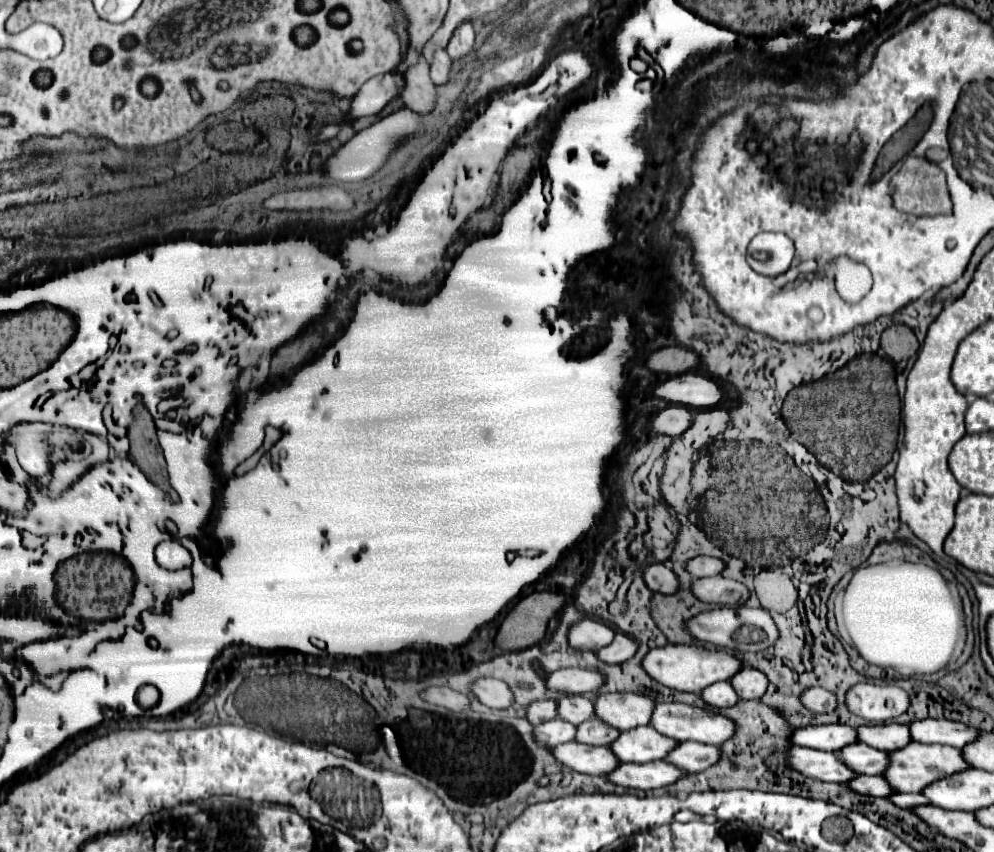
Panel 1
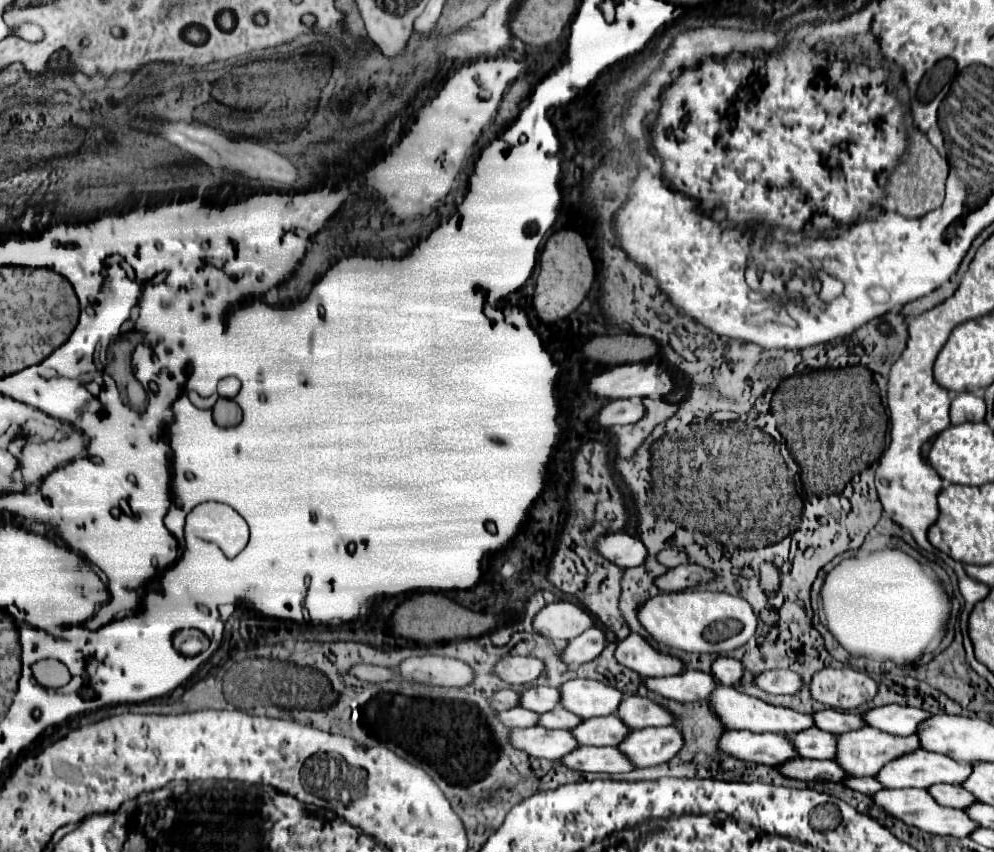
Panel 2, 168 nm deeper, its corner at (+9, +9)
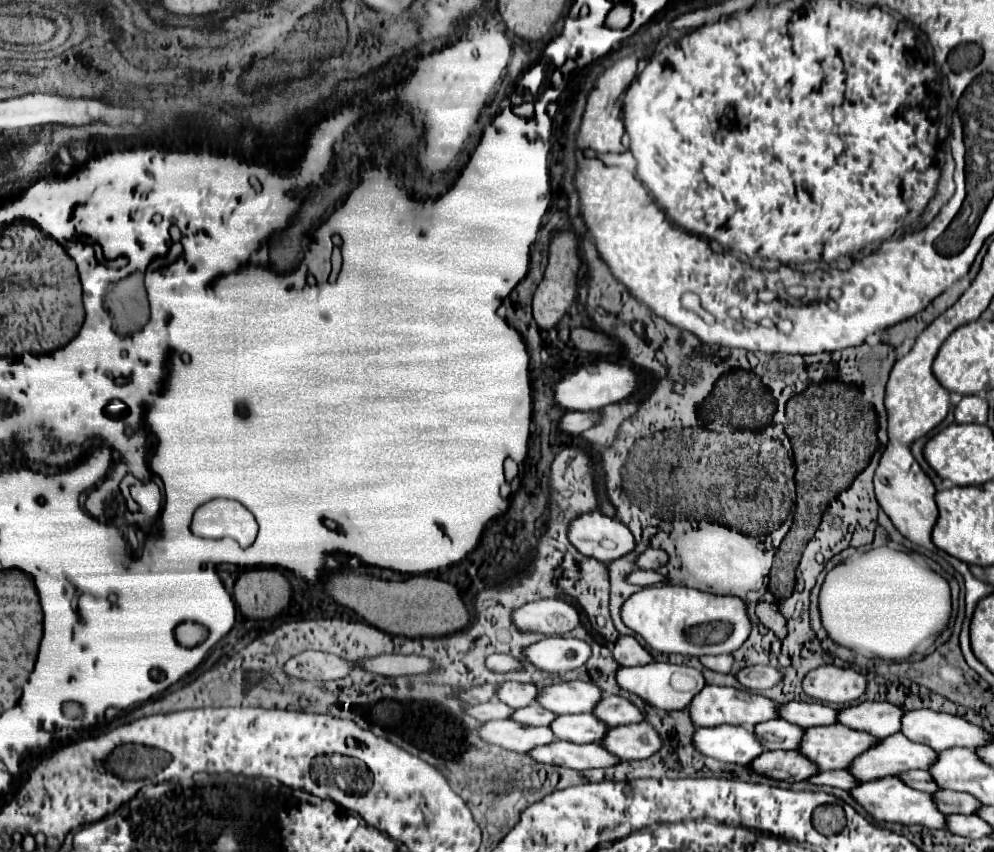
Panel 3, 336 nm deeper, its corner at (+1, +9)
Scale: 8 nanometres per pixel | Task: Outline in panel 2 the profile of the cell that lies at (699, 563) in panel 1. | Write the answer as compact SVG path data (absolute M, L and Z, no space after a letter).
M666 548L658 554L658 562L662 562L666 568L676 568L676 566L688 562L688 554L678 548Z

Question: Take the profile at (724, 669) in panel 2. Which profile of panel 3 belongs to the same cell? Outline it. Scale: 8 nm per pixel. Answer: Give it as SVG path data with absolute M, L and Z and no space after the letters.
M700 656L698 660L700 660L700 664L704 668L710 668L710 670L722 672L722 674L732 672L732 666L734 666L734 658L732 656Z

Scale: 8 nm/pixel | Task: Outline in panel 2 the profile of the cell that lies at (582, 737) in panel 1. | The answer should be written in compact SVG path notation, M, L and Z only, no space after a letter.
M558 706L554 712L542 714L542 726L544 728L552 728L552 730L558 730L558 728L562 728L562 730L574 730L582 722L584 722L584 718L568 712L562 706Z

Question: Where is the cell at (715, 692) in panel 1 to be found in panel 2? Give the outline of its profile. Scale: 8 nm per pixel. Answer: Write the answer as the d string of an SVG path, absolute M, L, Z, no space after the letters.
M686 670L682 676L668 676L668 678L644 678L644 684L658 692L664 698L672 698L678 702L696 702L706 700L716 684L712 674L700 670Z

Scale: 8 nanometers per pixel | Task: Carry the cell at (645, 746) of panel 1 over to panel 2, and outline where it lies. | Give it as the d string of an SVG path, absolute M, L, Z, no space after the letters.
M618 716L590 718L572 730L574 738L584 746L618 746L632 728L628 728Z

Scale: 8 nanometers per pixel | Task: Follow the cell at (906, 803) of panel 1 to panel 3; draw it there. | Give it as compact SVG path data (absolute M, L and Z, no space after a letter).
M846 770L818 772L818 774L810 776L808 782L816 784L816 786L834 786L834 788L842 788L842 790L850 790L856 784L854 776L850 776L850 772L846 772Z

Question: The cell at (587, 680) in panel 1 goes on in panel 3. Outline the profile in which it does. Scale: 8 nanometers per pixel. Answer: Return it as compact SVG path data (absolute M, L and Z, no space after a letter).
M490 654L486 658L486 668L492 672L510 672L510 670L518 670L520 662L508 654Z

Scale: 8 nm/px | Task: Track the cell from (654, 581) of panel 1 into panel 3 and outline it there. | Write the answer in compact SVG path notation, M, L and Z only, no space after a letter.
M598 510L576 516L568 524L568 540L574 548L600 562L616 560L634 550L632 532L618 520L600 514Z

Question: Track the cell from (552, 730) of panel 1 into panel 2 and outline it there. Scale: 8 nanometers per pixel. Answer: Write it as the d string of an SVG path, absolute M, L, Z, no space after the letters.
M522 706L506 710L506 712L500 712L498 716L510 728L532 728L532 726L538 726L538 720L540 720L540 714L530 712L526 708L522 708Z

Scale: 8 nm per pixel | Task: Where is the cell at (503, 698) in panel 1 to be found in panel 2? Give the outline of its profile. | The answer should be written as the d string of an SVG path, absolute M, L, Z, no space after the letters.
M444 656L406 658L398 666L398 672L408 682L420 682L420 684L432 684L432 686L464 688L474 680L474 670L468 664L456 658L444 658Z

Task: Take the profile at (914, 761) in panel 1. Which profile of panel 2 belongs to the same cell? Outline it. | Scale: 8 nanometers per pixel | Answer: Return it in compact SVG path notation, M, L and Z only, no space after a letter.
M860 728L858 732L846 732L838 736L838 754L836 754L836 762L846 768L846 772L850 772L852 776L876 776L888 762L910 754L914 750L922 748L920 746L920 738L918 736L894 736L876 728Z

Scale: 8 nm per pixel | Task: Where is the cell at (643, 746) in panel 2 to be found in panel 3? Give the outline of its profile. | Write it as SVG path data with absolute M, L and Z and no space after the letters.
M638 722L610 728L600 744L620 760L642 760L658 752L662 738L658 738L658 732L650 724Z

